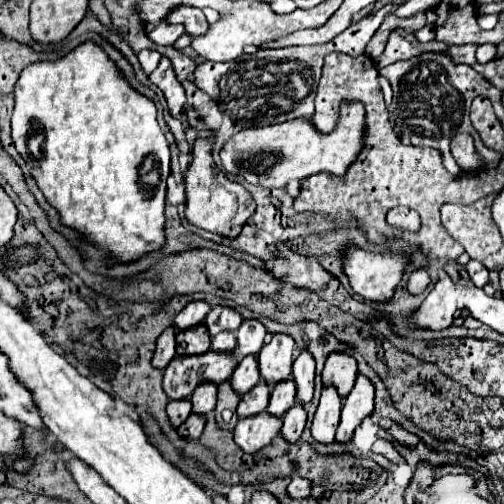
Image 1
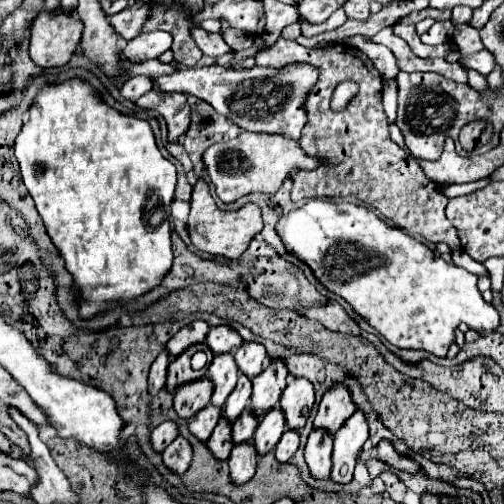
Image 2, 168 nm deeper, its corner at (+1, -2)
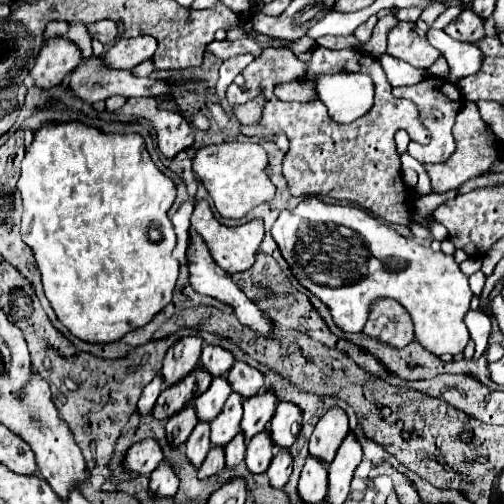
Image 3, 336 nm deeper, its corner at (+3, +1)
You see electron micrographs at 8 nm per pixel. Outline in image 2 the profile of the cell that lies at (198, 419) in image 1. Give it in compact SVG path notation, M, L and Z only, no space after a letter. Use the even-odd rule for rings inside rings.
M177 437L165 451L163 451L163 465L175 473L175 475L183 475L191 463L193 451L189 447L189 441L183 437Z

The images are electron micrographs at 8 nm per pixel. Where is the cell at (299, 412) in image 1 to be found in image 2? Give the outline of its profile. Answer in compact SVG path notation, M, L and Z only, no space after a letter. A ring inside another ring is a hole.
M285 431L283 437L281 437L281 441L275 447L277 461L279 463L289 463L293 459L297 447L299 447L299 433L297 431Z

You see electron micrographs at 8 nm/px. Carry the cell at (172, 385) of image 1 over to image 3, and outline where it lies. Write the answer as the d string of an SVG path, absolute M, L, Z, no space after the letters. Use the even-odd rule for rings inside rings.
M191 402L191 404L187 404L187 408L183 408L183 412L179 412L179 416L171 416L171 420L167 420L167 424L165 424L167 438L175 446L179 446L181 442L185 442L189 438L189 434L197 422L199 422L199 418L195 416L195 408Z

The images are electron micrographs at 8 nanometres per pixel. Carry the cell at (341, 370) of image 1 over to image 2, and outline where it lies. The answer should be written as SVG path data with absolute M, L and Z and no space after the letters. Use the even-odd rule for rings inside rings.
M339 385L327 391L321 399L317 417L315 417L315 429L323 429L329 435L335 435L341 425L355 413L355 405L351 401L351 395L347 387Z

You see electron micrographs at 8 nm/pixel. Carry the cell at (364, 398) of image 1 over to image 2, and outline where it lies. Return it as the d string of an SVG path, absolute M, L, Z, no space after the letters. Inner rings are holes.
M357 409L349 417L349 423L345 423L345 427L341 427L341 431L333 437L335 445L333 445L331 479L335 483L345 485L353 479L353 469L367 437L369 437L369 427L367 427L365 415Z

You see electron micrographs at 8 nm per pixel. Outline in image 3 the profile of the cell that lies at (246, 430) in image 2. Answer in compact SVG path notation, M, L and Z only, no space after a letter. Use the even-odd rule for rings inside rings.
M239 432L235 440L231 440L231 444L227 444L225 448L225 462L227 466L235 466L243 462L243 458L245 458L245 436Z

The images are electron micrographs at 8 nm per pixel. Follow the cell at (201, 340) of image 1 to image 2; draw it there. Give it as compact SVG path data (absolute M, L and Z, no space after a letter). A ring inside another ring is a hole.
M203 343L189 347L189 351L185 351L183 355L179 355L177 359L173 359L171 365L169 365L169 373L167 373L167 389L169 389L171 393L173 393L177 387L187 385L187 383L197 381L197 379L203 379L203 377L207 375L207 369L203 369L203 371L193 371L193 369L191 369L191 363L189 363L189 361L191 361L191 357L193 357L197 351L205 351L207 357L209 357L207 365L211 363L213 353L209 351L209 347L205 347Z

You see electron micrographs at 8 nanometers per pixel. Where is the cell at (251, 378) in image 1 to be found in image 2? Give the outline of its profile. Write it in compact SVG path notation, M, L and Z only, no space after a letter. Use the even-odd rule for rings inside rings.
M239 375L237 387L229 395L229 399L227 399L227 403L223 405L223 411L221 411L223 419L227 419L227 423L235 423L241 417L241 413L249 405L249 395L251 395L251 381L245 379L245 375Z

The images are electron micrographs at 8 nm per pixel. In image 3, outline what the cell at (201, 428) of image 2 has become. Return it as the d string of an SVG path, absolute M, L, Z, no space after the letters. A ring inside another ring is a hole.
M199 422L195 428L193 428L193 432L191 432L191 436L187 438L187 456L189 456L189 460L195 464L195 466L201 466L201 462L203 462L203 458L207 456L207 450L211 448L211 440L207 440L207 436L211 434L209 428L211 424L207 424L207 422Z

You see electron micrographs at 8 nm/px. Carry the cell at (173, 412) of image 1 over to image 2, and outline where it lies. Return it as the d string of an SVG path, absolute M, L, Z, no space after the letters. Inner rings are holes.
M165 421L151 431L151 447L157 453L163 453L165 447L177 437L177 427L173 421Z

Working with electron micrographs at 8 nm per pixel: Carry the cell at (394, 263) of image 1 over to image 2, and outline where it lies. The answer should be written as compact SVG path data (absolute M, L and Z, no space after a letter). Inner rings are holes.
M311 199L279 219L277 235L287 253L293 253L299 261L309 265L327 291L345 299L359 317L371 323L377 333L399 349L423 349L437 357L445 357L451 343L455 343L459 323L467 323L471 329L483 329L487 333L499 327L499 313L491 303L483 301L477 289L477 275L437 257L427 245L409 237L401 229L387 225L363 205Z

